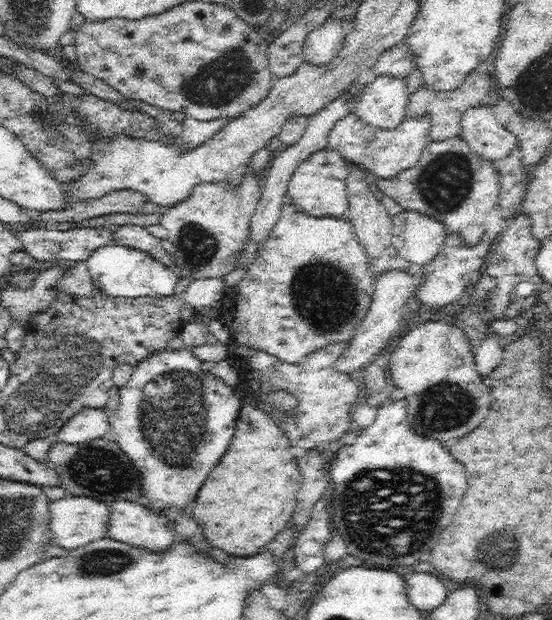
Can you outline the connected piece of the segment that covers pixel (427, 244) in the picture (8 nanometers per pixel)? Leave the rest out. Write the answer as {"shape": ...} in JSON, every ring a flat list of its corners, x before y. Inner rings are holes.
{"shape":[[412,209,393,215,392,225,394,245,414,269,428,265,442,251,450,232,435,216]]}

